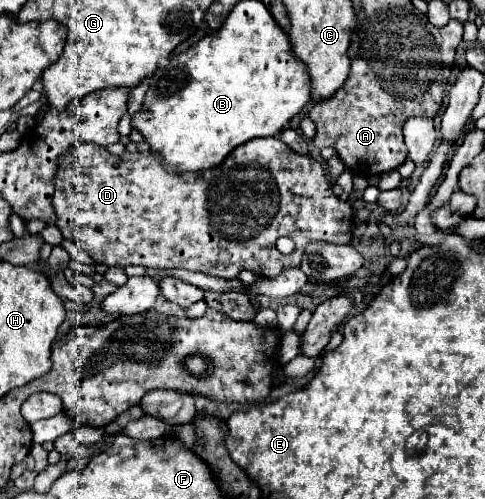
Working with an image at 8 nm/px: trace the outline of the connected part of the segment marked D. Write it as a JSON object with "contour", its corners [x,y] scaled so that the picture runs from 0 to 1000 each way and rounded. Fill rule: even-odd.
{"contour":[[[528,277],[515,281],[499,293],[491,293],[482,305],[474,305],[474,313],[445,337],[433,337],[425,345],[346,345],[334,329],[334,313],[326,313],[326,305],[252,305],[252,309],[227,309],[214,293],[206,289],[161,289],[144,309],[132,309],[120,325],[120,341],[115,341],[115,357],[111,357],[111,421],[120,429],[115,453],[128,461],[132,477],[161,485],[161,493],[169,501],[177,501],[194,525],[202,529],[219,529],[219,533],[305,533],[305,537],[384,537],[384,541],[400,541],[400,545],[416,545],[429,553],[449,553],[449,557],[487,557],[495,541],[515,541],[524,549],[536,549],[544,557],[569,557],[586,537],[614,537],[619,533],[619,517],[623,505],[631,497],[631,489],[639,481],[672,481],[685,489],[722,489],[726,481],[726,413],[718,405],[705,405],[689,385],[685,385],[685,369],[664,337],[660,325],[652,325],[643,313],[635,309],[614,309],[602,297],[594,297],[577,277]],[[577,473],[594,473],[606,481],[610,497],[598,513],[586,513],[581,505],[573,505],[569,497],[569,481]]]}

